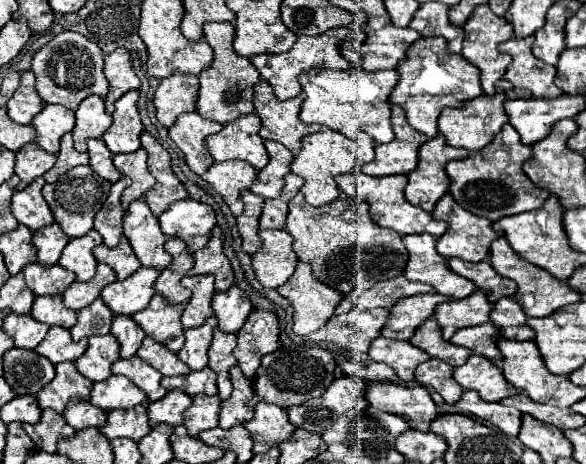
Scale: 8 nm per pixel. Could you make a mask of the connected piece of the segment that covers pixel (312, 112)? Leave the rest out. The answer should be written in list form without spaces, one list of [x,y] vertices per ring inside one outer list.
[[[348,68],[348,70],[310,70],[300,76],[300,84],[304,88],[304,104],[300,110],[300,120],[304,124],[322,124],[326,128],[348,134],[354,128],[362,128],[368,132],[376,144],[386,144],[394,140],[394,132],[390,126],[392,106],[388,96],[392,88],[398,84],[396,70],[378,70],[368,72],[364,68]]]

